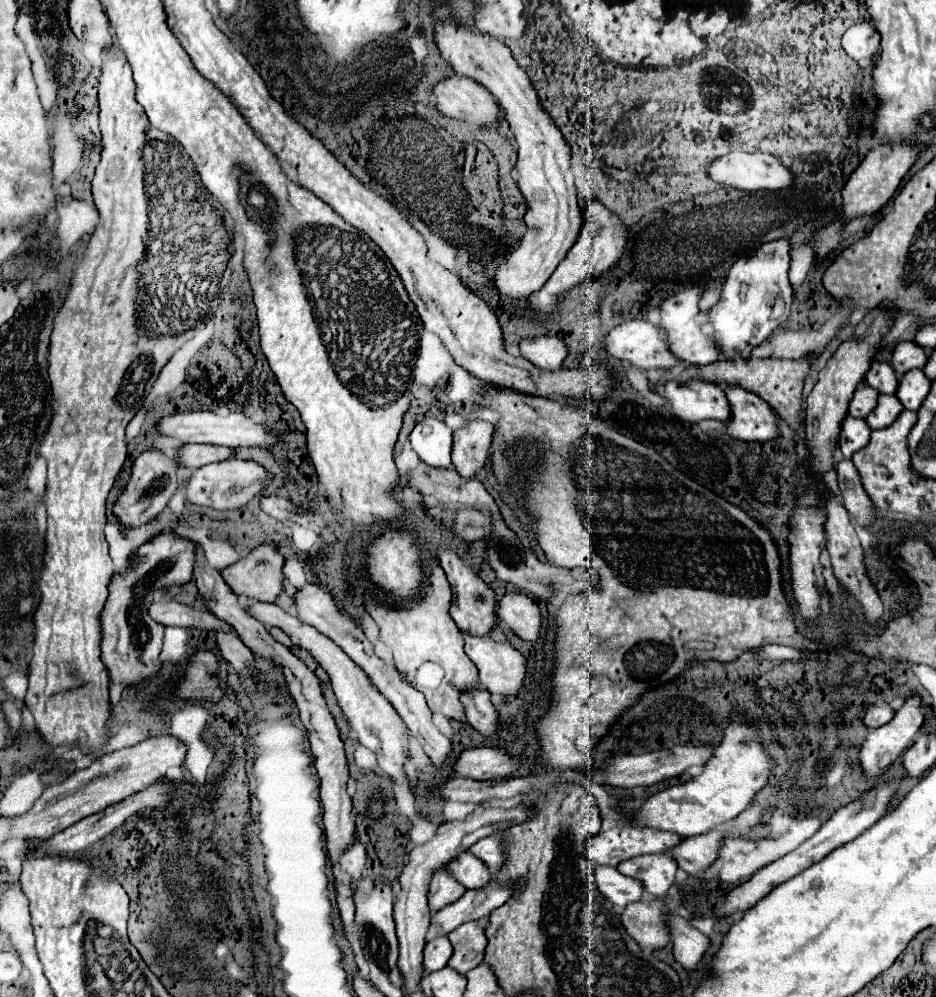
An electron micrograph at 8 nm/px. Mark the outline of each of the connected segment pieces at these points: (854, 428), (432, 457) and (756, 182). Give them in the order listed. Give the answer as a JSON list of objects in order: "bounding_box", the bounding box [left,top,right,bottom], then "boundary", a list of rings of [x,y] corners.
[{"bounding_box":[840,416,870,458],"boundary":[[[846,416],[842,426],[840,426],[840,450],[844,454],[844,458],[850,458],[856,450],[864,448],[870,440],[870,428],[866,424],[866,420],[860,420],[860,418],[852,418],[852,416]]]},{"bounding_box":[410,418,452,468],"boundary":[[[426,418],[418,422],[410,434],[410,442],[424,464],[438,468],[448,468],[452,464],[452,430],[442,420]]]},{"bounding_box":[710,152,794,190],"boundary":[[[754,152],[750,162],[714,162],[710,176],[740,190],[782,190],[794,184],[794,174],[776,156]]]}]

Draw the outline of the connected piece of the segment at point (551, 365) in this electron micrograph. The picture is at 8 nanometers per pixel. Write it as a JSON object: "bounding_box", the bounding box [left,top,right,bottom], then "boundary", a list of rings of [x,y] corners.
{"bounding_box":[520,336,568,370],"boundary":[[[536,336],[522,340],[520,352],[542,370],[558,370],[568,356],[568,346],[556,336]]]}

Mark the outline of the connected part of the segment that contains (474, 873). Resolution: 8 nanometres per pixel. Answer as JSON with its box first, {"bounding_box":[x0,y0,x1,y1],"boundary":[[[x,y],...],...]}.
{"bounding_box":[450,850,490,890],"boundary":[[[470,850],[460,852],[460,856],[450,862],[450,872],[452,872],[452,876],[456,876],[456,880],[460,880],[460,884],[464,884],[468,890],[484,888],[484,886],[490,882],[488,866],[484,866],[484,862],[482,862],[480,858],[472,856]]]}

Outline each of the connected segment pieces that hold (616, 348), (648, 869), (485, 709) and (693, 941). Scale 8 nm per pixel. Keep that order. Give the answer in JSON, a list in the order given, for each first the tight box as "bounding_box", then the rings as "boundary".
[{"bounding_box":[606,320,682,370],"boundary":[[[628,320],[628,322],[616,326],[606,336],[606,348],[612,358],[628,360],[630,364],[638,366],[640,370],[652,370],[652,368],[666,370],[666,368],[674,368],[674,366],[682,364],[682,360],[672,352],[664,328],[660,328],[658,324],[652,324],[648,320]]]},{"bounding_box":[618,854,678,898],"boundary":[[[646,854],[636,856],[632,860],[624,860],[622,864],[618,864],[618,870],[626,876],[642,880],[650,896],[662,898],[674,884],[678,864],[676,860],[672,860],[670,854]]]},{"bounding_box":[462,690,500,738],"boundary":[[[472,690],[462,694],[462,704],[466,708],[468,724],[486,738],[496,738],[500,730],[500,718],[490,702],[488,690]]]},{"bounding_box":[668,916,710,972],"boundary":[[[672,916],[668,924],[674,942],[674,958],[684,966],[684,970],[694,972],[710,948],[710,938],[682,916]]]}]

